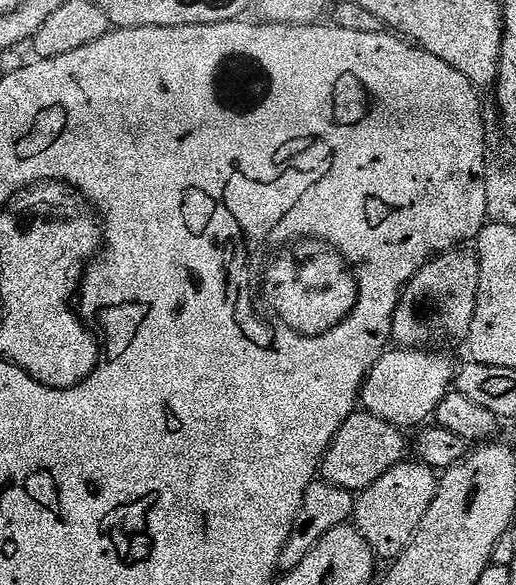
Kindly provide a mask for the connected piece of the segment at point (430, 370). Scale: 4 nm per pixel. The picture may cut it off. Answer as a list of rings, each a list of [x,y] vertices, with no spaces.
[[[404,347],[386,351],[373,364],[361,387],[360,408],[398,427],[424,426],[428,422],[425,420],[436,414],[439,403],[450,392],[455,381],[455,365],[441,353],[444,352]]]

